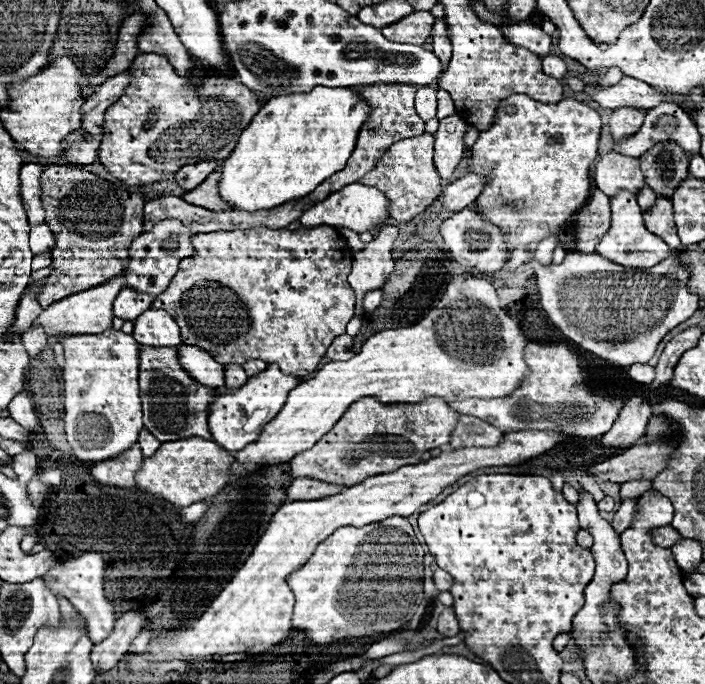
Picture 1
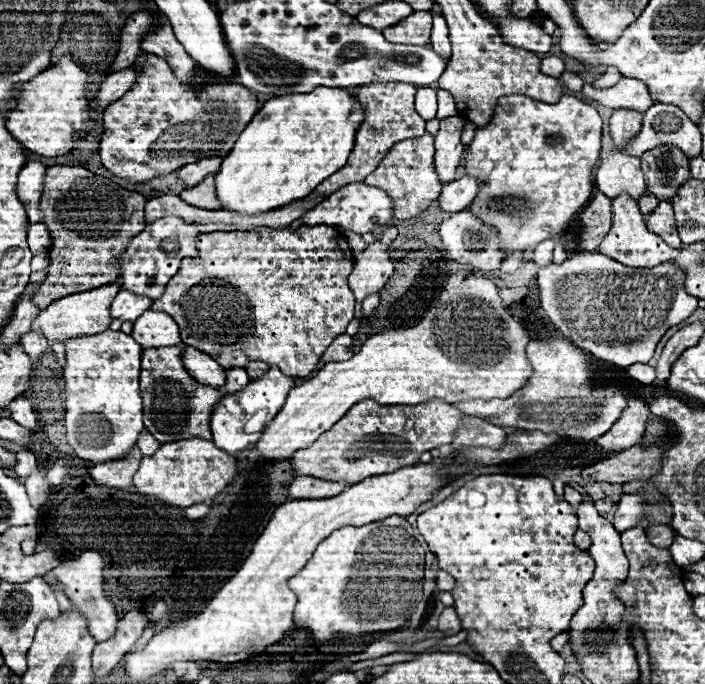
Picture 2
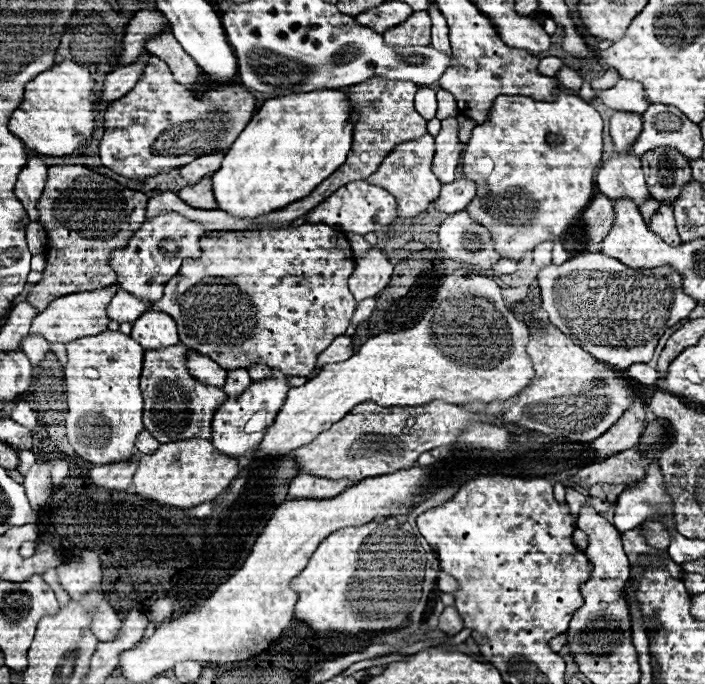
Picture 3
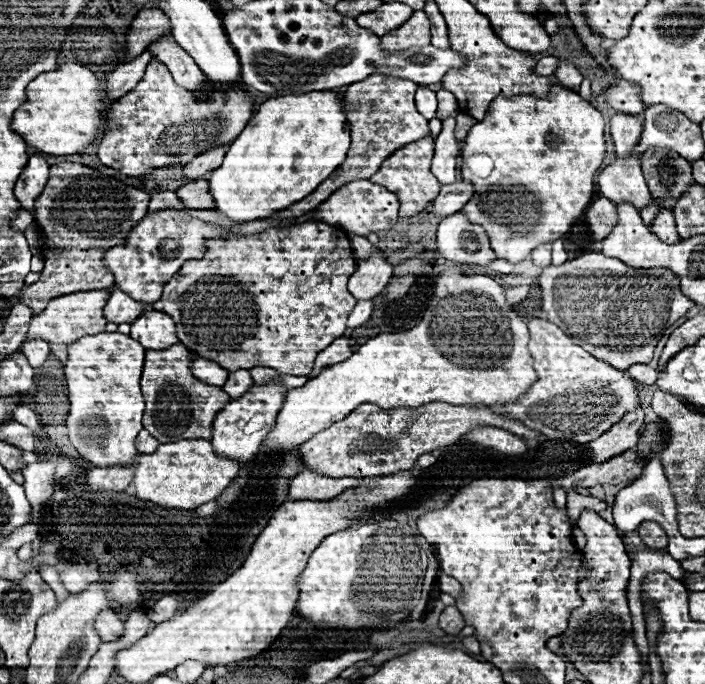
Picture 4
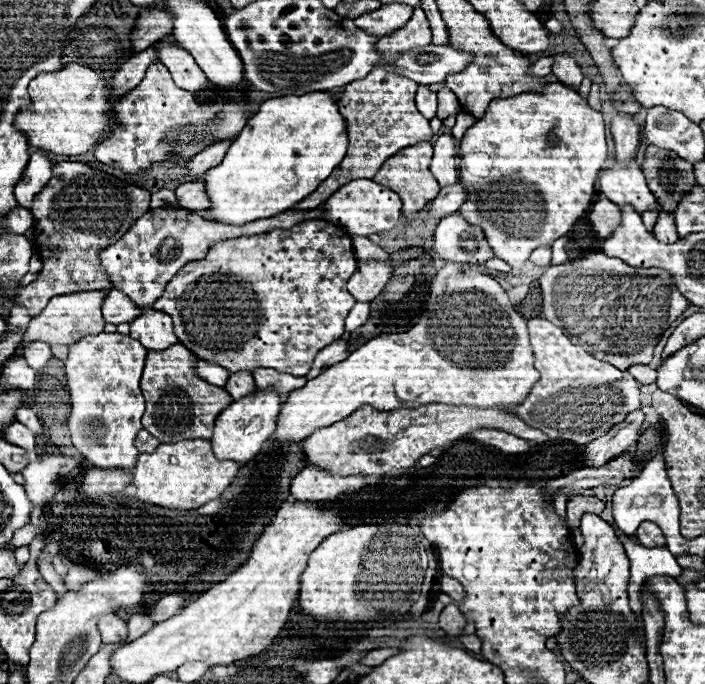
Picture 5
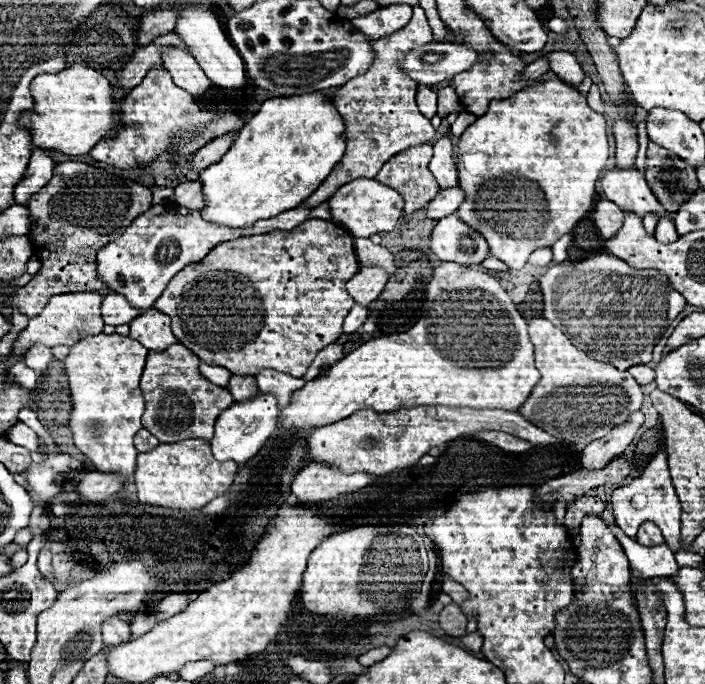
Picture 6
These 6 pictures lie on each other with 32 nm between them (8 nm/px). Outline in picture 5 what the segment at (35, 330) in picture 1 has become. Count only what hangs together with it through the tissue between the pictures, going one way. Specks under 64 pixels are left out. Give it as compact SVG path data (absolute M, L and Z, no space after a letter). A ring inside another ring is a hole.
M30 342L28 346L24 346L24 358L34 370L42 370L46 362L52 358L52 352L50 346L44 342Z

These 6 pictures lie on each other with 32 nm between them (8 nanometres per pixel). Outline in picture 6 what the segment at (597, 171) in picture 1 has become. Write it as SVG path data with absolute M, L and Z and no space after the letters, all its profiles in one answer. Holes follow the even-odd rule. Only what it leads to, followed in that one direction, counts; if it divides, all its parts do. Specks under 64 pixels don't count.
M618 166L606 170L600 178L600 184L606 198L618 204L622 210L634 212L638 216L644 216L648 212L668 218L674 216L672 212L666 212L664 206L656 200L656 196L650 192L644 176L638 172L636 166L630 166L630 170L620 170Z

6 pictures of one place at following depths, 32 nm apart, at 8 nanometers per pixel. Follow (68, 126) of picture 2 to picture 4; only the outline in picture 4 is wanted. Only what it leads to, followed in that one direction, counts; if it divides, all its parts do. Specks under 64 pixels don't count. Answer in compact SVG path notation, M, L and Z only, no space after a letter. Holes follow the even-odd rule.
M64 62L56 70L38 74L26 86L26 96L26 104L22 104L14 112L10 126L24 138L28 148L34 148L42 154L84 154L84 150L96 138L98 128L106 122L102 118L102 112L106 108L102 82L98 82L86 66L74 62Z

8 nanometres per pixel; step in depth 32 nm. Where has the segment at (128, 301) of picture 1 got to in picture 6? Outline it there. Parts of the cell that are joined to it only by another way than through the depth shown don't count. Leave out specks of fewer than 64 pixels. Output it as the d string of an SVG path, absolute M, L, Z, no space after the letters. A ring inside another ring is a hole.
M110 292L102 300L102 318L106 324L112 324L112 326L128 324L140 314L142 310L136 310L134 306L130 306L122 294Z

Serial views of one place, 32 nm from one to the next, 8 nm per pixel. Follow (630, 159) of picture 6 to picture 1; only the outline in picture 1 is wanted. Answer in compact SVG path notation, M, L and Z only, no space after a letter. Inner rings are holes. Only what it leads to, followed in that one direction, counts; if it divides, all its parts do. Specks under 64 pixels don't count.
M634 106L616 108L610 114L610 134L614 136L614 140L622 140L622 136L638 132L644 122L644 114L646 110L636 110Z

